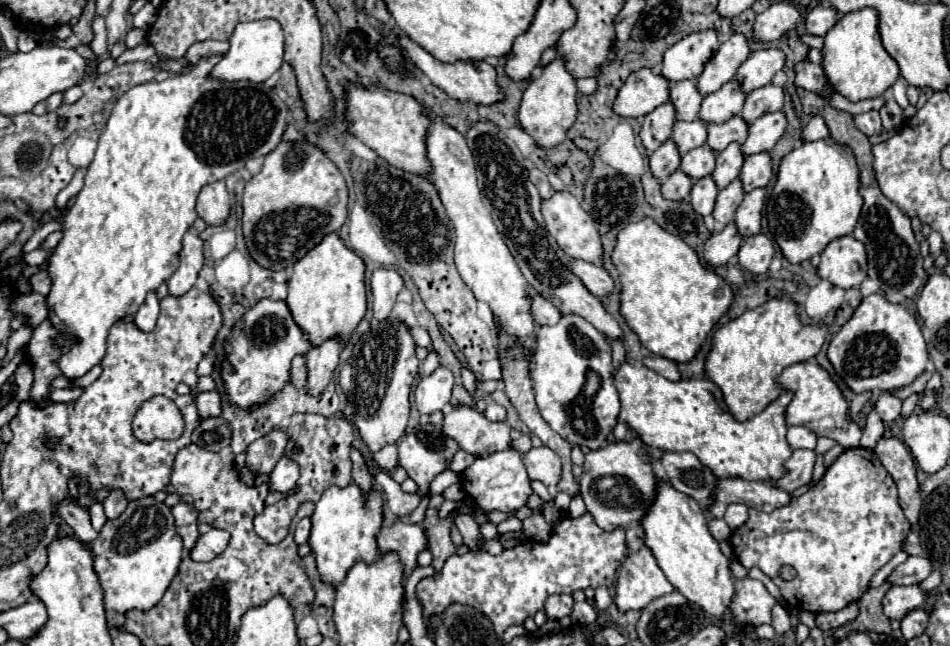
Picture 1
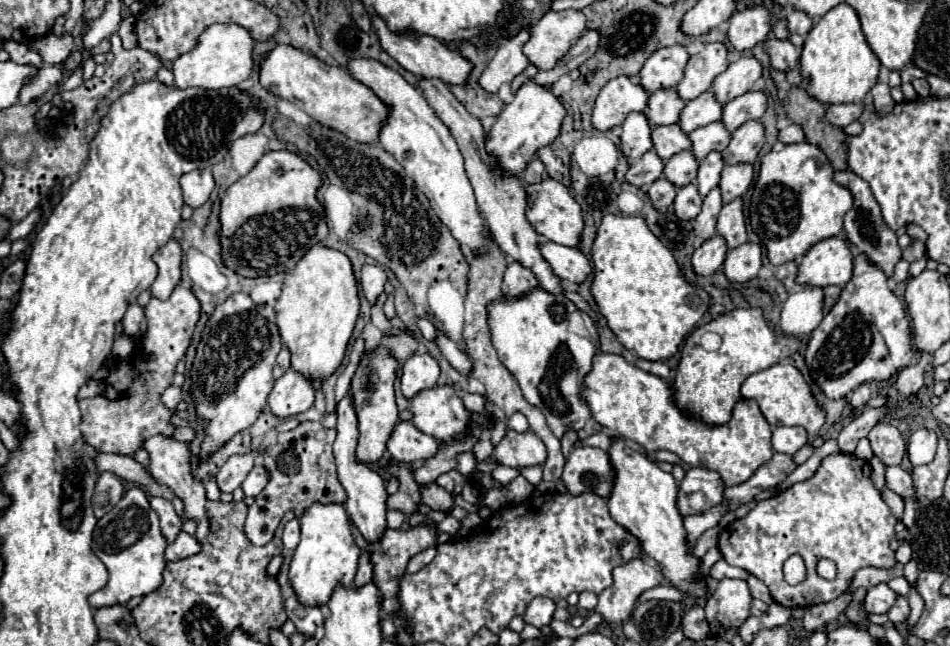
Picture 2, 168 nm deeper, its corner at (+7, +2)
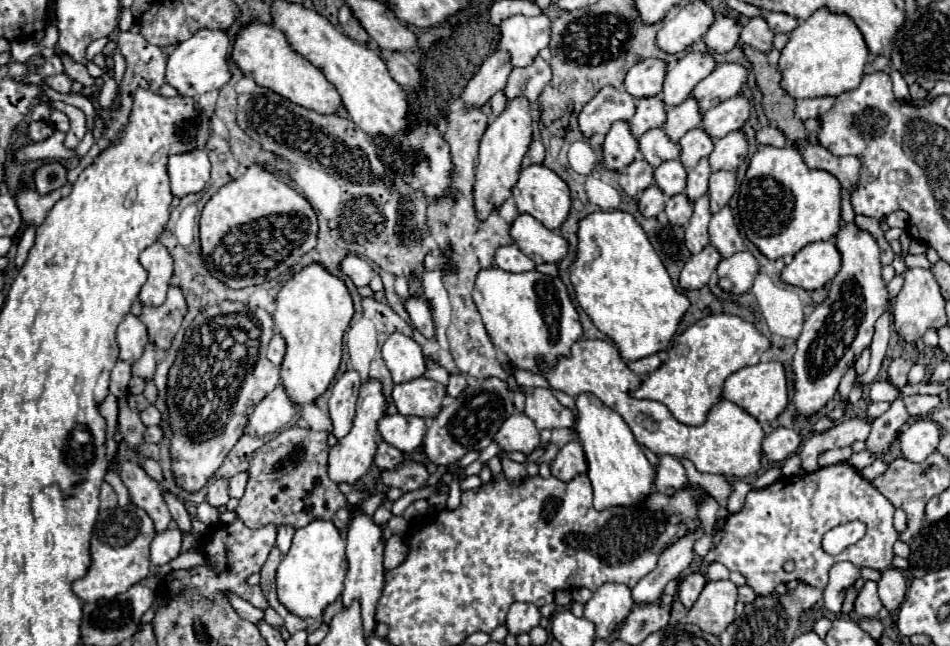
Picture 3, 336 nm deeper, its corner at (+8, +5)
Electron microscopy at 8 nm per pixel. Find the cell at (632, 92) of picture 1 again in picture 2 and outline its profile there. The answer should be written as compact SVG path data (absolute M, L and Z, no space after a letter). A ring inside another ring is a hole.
M620 75L608 81L598 93L592 111L592 125L600 131L612 129L616 125L622 125L628 113L644 111L646 105L648 105L648 91L638 83L632 83L630 77Z

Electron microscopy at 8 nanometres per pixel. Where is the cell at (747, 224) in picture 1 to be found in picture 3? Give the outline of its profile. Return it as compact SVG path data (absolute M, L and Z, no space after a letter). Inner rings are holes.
M725 206L721 212L717 212L711 218L709 238L711 238L711 244L717 248L717 252L723 258L729 258L735 252L741 252L745 248L743 238L739 234L737 226L735 226L735 220L733 220L733 214L731 214L729 206Z

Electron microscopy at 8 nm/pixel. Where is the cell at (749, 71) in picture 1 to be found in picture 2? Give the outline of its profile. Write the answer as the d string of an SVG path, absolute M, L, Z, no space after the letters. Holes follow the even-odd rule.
M742 55L738 61L730 63L728 69L718 75L712 83L712 91L716 93L718 101L728 103L742 93L748 93L756 79L762 77L762 63L756 57Z

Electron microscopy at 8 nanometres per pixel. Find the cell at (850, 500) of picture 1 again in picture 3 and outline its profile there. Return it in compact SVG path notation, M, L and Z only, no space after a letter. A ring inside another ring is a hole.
M839 462L813 474L783 476L767 488L747 494L743 508L731 514L725 522L725 536L713 550L707 552L703 566L719 562L731 572L743 574L745 582L757 596L771 594L779 582L789 580L801 580L823 590L825 582L829 580L829 566L841 560L849 560L859 568L875 568L879 572L891 566L895 556L893 544L899 538L897 530L893 528L893 512L893 504L849 464ZM851 520L865 522L865 536L857 544L847 546L841 554L829 556L821 548L823 534ZM787 560L795 562L793 572L783 570Z

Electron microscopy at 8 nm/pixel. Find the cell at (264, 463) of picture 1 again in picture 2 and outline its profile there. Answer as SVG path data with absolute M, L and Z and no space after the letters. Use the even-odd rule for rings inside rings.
M252 449L244 455L232 455L218 471L216 475L216 481L218 481L218 487L220 491L224 493L232 493L236 487L242 485L242 481L248 477L250 469L254 467L254 461L256 457L262 453L264 449Z

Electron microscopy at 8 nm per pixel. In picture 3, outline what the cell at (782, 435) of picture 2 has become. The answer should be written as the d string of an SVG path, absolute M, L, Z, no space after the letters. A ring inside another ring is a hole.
M775 428L769 432L769 436L763 440L763 454L771 462L783 462L791 454L795 454L801 446L801 436L791 428Z

